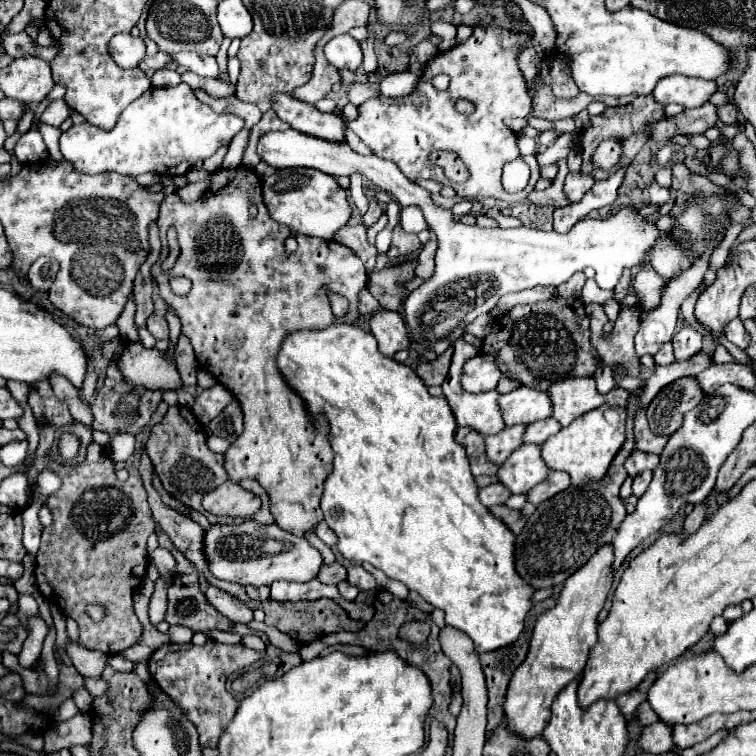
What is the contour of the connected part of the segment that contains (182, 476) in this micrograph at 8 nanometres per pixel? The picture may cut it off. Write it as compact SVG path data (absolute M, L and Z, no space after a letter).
M170 406L166 416L162 418L162 422L158 422L148 438L146 444L148 456L154 462L156 474L160 476L160 482L164 486L164 490L170 496L176 496L176 500L180 500L182 504L194 508L201 512L211 524L241 524L242 518L224 518L216 517L207 512L200 506L200 500L206 492L214 490L218 484L228 480L228 474L224 470L224 456L222 454L214 454L208 450L206 446L206 430L204 426L194 418L192 410L186 406Z

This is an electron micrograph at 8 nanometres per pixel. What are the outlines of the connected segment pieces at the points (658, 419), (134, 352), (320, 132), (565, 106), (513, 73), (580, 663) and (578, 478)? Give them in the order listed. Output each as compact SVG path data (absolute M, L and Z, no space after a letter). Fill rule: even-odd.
M680 378L668 384L648 406L650 430L658 436L670 436L680 428L684 412L698 406L702 396L700 386L692 378Z
M140 342L122 348L118 370L126 384L146 390L178 390L182 388L176 364L168 362L156 348L148 350Z
M278 94L272 100L272 108L276 114L290 124L290 128L304 132L308 136L316 136L322 140L344 142L346 122L334 112L320 112L310 104L296 100L290 94Z
M532 78L532 90L536 90L534 98L532 98L532 114L536 118L544 118L544 120L562 120L568 116L576 116L580 110L584 110L592 100L592 96L580 92L576 98L572 100L562 100L552 96L552 92L548 90L548 86L542 82L542 78Z
M476 26L474 34L464 44L456 44L452 50L438 54L432 62L426 64L426 70L424 70L414 94L404 96L404 98L394 98L394 100L386 98L386 96L378 96L378 98L364 102L358 108L360 110L358 120L350 122L348 128L352 128L360 136L360 140L374 150L376 156L394 162L400 168L400 172L408 178L432 178L432 180L442 182L444 186L446 184L454 186L458 190L458 196L466 196L466 198L474 198L474 200L494 198L494 200L502 200L506 204L524 202L526 194L534 190L534 184L540 178L536 156L524 156L524 162L532 170L530 182L528 182L524 192L520 192L520 194L504 192L504 188L500 184L500 176L502 176L502 166L520 156L520 150L518 150L518 144L516 144L516 134L510 128L504 126L504 118L508 118L508 116L528 116L530 114L530 96L528 96L526 80L524 80L524 76L518 68L518 62L516 62L516 56L524 48L526 40L528 40L528 34L524 34L524 32L510 32L510 30L492 28L492 26L486 26L486 28ZM438 74L450 76L450 88L444 90L444 92L440 92L432 86L432 78L438 76ZM460 98L470 100L476 106L476 110L472 114L460 114L456 110L456 100L460 100ZM434 150L456 152L470 172L468 180L462 182L462 184L452 184L446 176L442 176L440 166L430 162L430 154Z
M612 544L608 548L600 548L580 572L574 572L562 586L560 596L556 598L556 606L542 612L536 620L530 652L520 668L514 672L504 712L510 720L510 730L518 732L522 738L540 736L550 720L550 706L552 700L558 696L568 682L572 682L584 670L586 658L590 648L596 644L596 630L598 630L598 614L606 602L608 590L612 586Z
M600 406L584 416L576 418L570 426L562 428L558 434L550 436L542 446L542 458L550 470L562 470L570 474L572 486L588 484L602 480L606 474L612 458L624 444L624 424L626 424L626 410Z

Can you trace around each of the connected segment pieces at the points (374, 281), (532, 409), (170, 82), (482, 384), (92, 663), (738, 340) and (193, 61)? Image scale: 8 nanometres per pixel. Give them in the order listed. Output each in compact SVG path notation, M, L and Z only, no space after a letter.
M402 262L390 268L384 268L382 272L372 272L368 280L368 290L372 296L380 302L382 308L386 310L398 310L402 308L402 298L406 294L404 282L414 278L414 268L416 262Z
M520 386L508 394L498 396L498 406L506 426L532 424L536 420L548 418L552 412L548 394L528 386Z
M158 70L152 78L152 86L176 86L180 84L180 74L174 70Z
M476 354L464 364L460 384L466 392L486 392L496 388L500 376L502 372L492 354Z
M70 642L66 646L66 654L70 656L74 668L82 674L82 676L92 676L92 678L100 678L108 656L100 650L90 650L90 648L82 648L76 642Z
M740 318L732 320L728 326L726 326L726 338L730 342L734 342L738 348L746 348L750 344L750 336L748 336L748 330L744 328L744 322Z
M180 52L180 54L174 54L174 62L186 66L188 70L196 72L198 76L220 78L216 58L212 58L212 56L202 56L202 54L196 54L196 52Z

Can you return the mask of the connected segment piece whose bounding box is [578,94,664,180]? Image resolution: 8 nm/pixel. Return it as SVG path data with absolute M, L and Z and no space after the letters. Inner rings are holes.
M652 94L648 96L638 96L632 104L628 106L618 106L618 108L606 108L600 116L592 116L590 118L590 128L584 132L584 134L578 134L578 148L580 148L580 154L582 154L582 172L592 173L596 180L605 180L618 168L627 168L638 154L638 150L648 142L646 140L646 134L644 134L644 128L648 126L648 122L656 122L664 118L664 106L658 104L654 100ZM608 136L618 136L622 138L622 154L619 166L612 167L610 170L600 170L594 168L592 164L592 150L596 150L596 144L602 142L604 138Z

